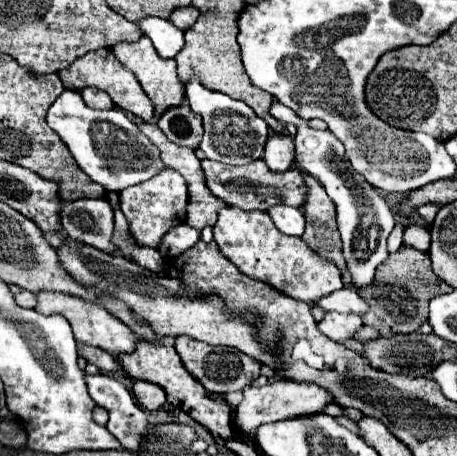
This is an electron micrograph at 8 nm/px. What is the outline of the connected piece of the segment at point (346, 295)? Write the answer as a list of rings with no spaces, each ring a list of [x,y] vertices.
[[[340,289],[330,295],[324,295],[318,299],[318,305],[324,311],[336,311],[336,313],[366,313],[368,311],[368,301],[362,299],[354,289]]]

